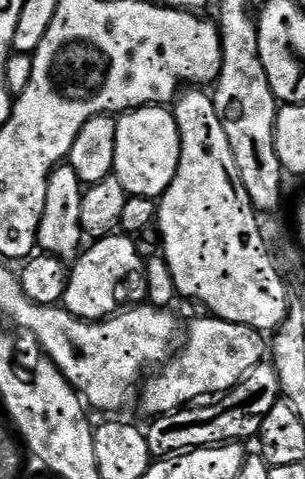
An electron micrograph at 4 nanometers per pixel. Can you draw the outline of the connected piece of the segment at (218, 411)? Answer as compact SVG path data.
M269 362L258 364L253 370L249 370L246 380L242 380L230 392L220 395L214 402L188 406L178 412L167 412L164 416L154 417L150 421L151 425L146 425L145 428L151 455L155 458L166 458L193 448L247 442L250 436L251 439L258 437L265 414L269 414L269 410L273 410L273 406L280 399L277 370Z

